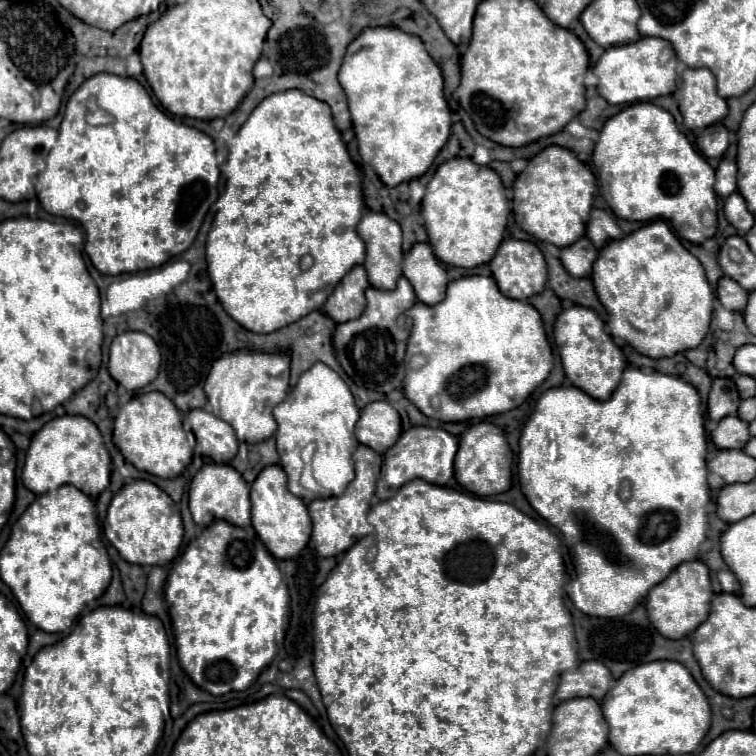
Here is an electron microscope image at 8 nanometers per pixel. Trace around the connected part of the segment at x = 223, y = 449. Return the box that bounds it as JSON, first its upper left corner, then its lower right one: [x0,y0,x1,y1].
[183,410,237,464]

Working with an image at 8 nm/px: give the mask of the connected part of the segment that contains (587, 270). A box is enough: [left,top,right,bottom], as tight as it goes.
[561,238,597,278]

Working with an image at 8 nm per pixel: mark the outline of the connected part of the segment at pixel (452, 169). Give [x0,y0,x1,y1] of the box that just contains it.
[421,158,509,268]

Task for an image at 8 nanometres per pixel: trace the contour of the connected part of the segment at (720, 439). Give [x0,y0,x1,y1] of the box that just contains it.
[711,416,749,448]

